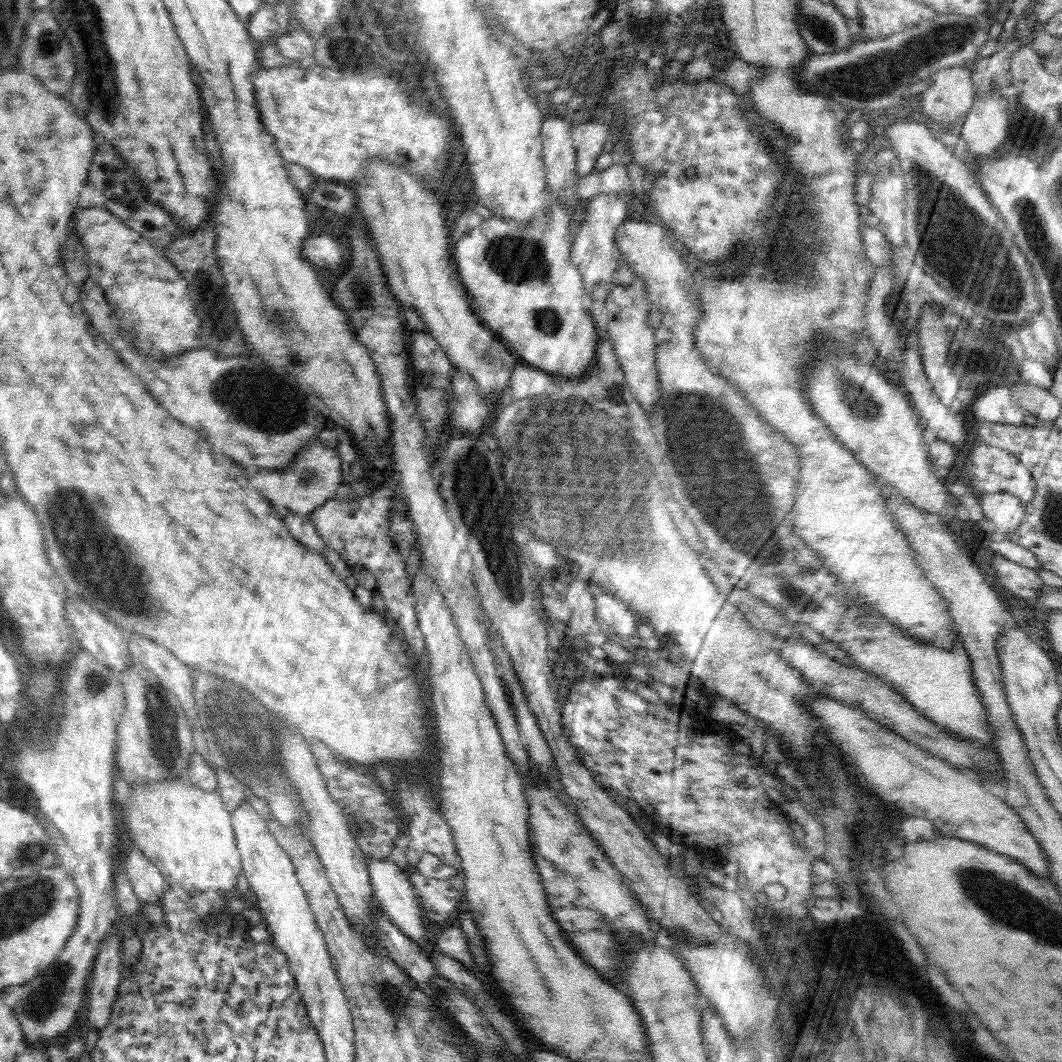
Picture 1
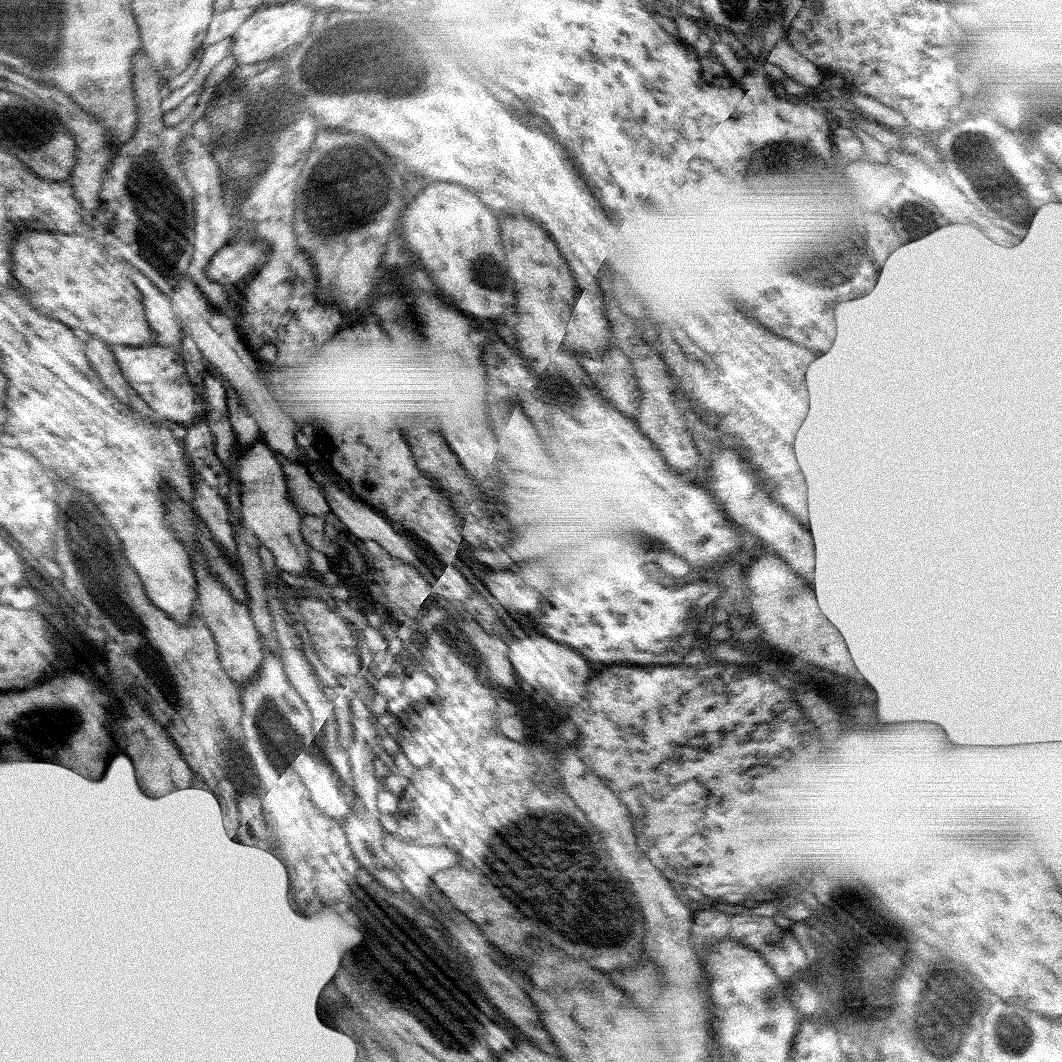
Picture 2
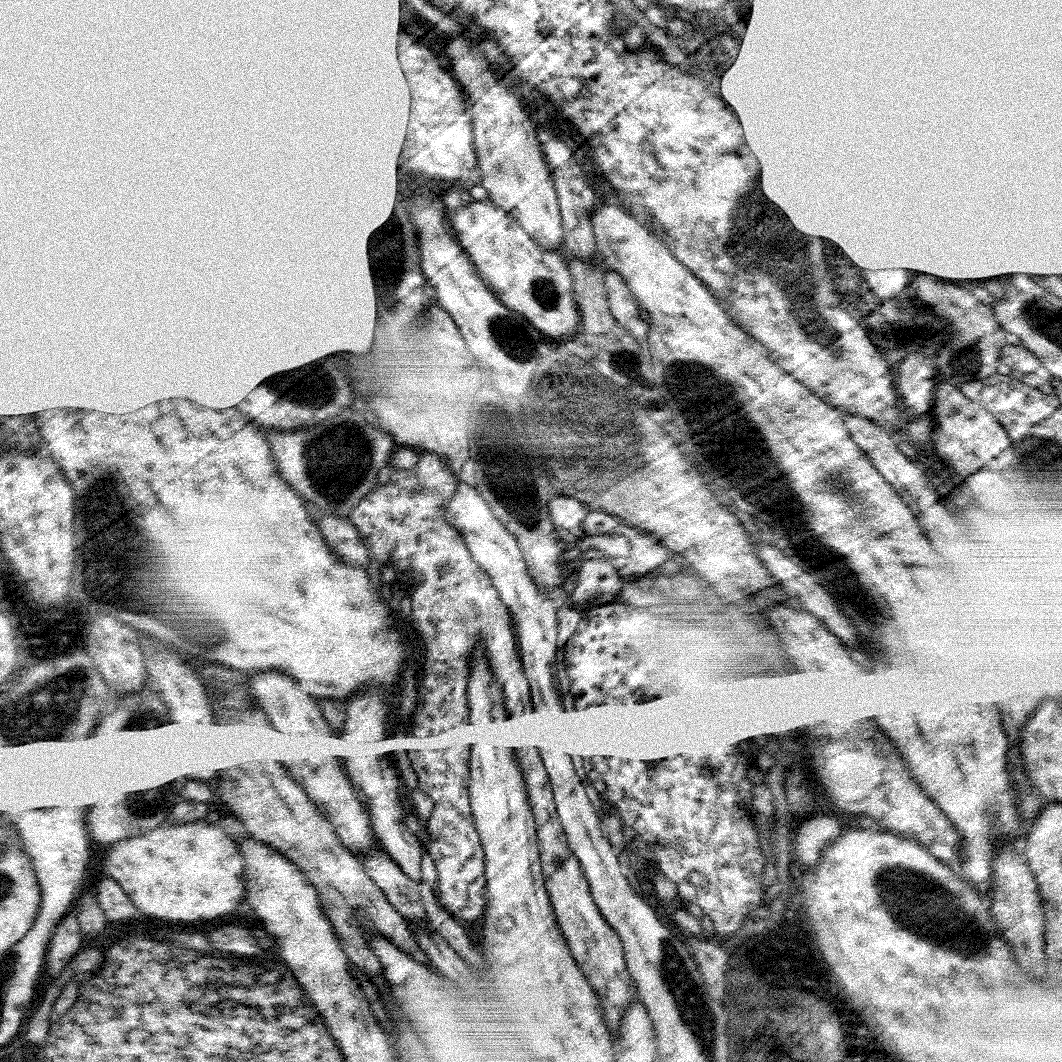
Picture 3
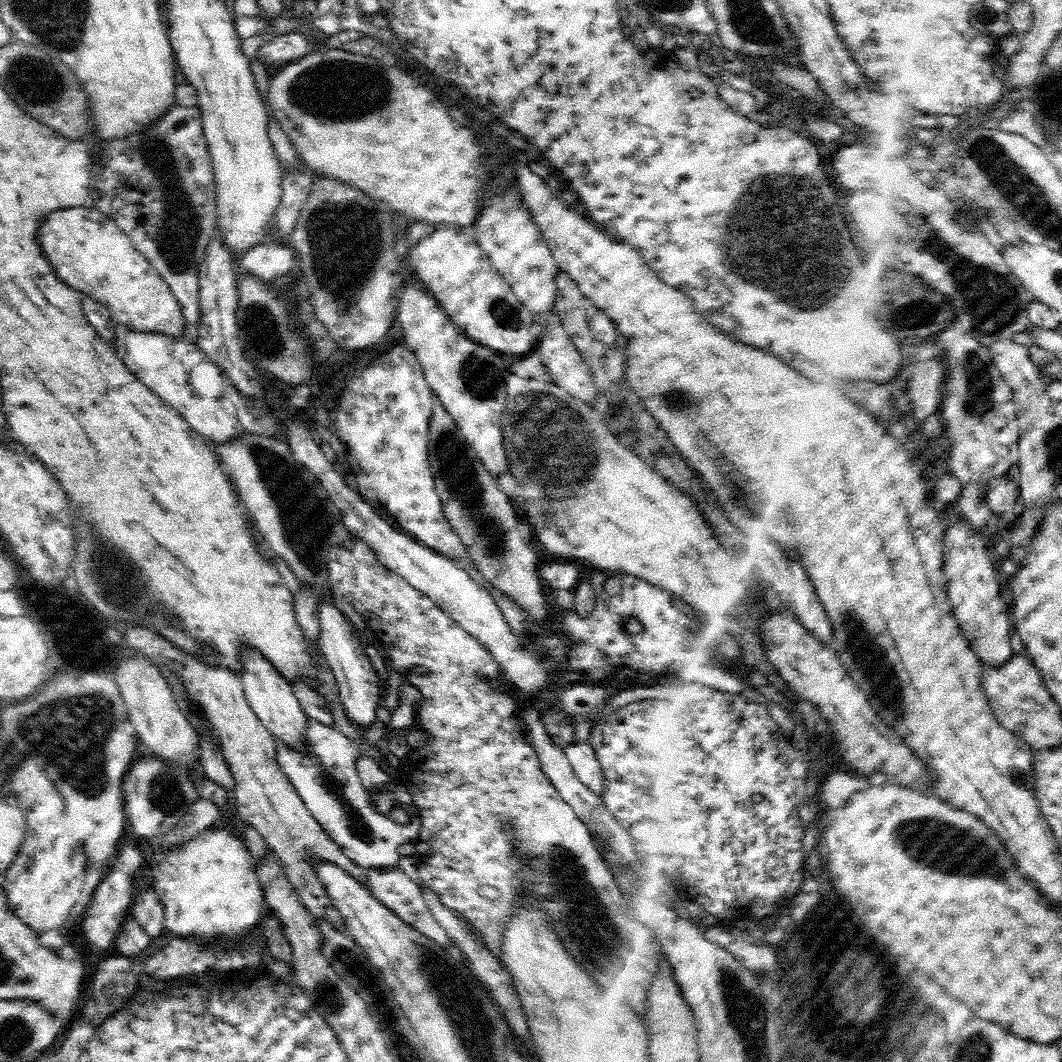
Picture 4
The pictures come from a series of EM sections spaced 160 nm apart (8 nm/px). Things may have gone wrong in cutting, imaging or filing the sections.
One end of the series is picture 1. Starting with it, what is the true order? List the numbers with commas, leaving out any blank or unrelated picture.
1, 3, 4, 2

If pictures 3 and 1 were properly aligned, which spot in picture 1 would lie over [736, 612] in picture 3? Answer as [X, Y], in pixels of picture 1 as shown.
[733, 681]

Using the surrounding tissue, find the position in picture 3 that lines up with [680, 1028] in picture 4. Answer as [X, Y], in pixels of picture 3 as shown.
[642, 1025]

